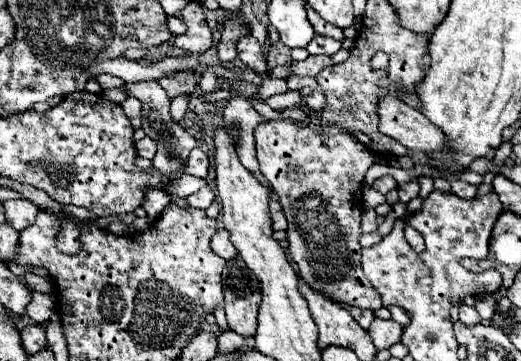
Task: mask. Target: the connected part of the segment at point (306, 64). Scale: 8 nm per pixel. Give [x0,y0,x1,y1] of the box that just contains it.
[289,50,349,78]

